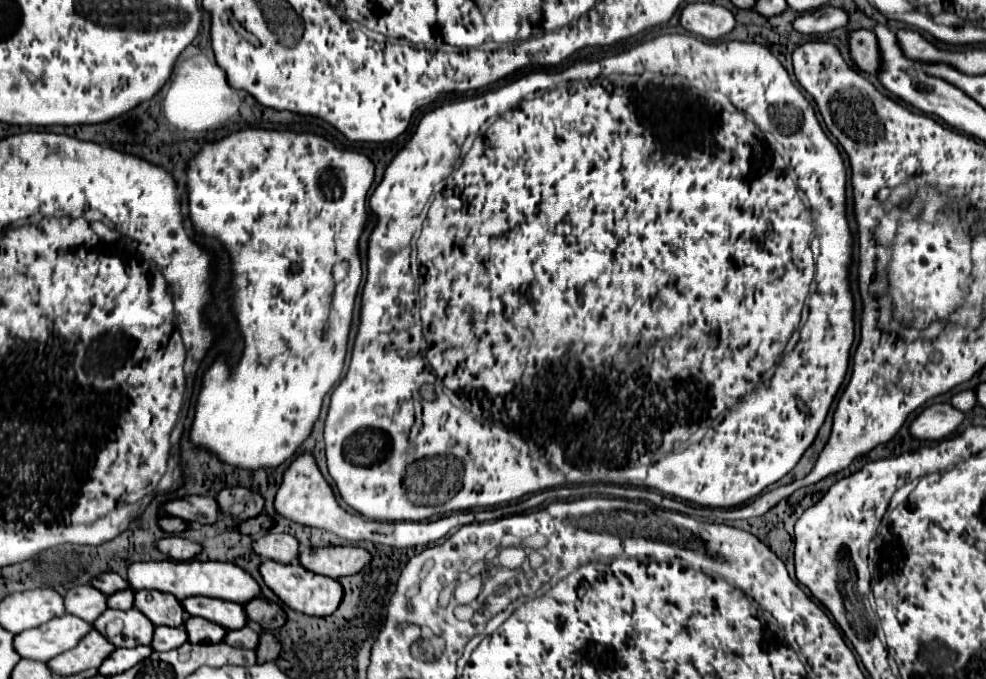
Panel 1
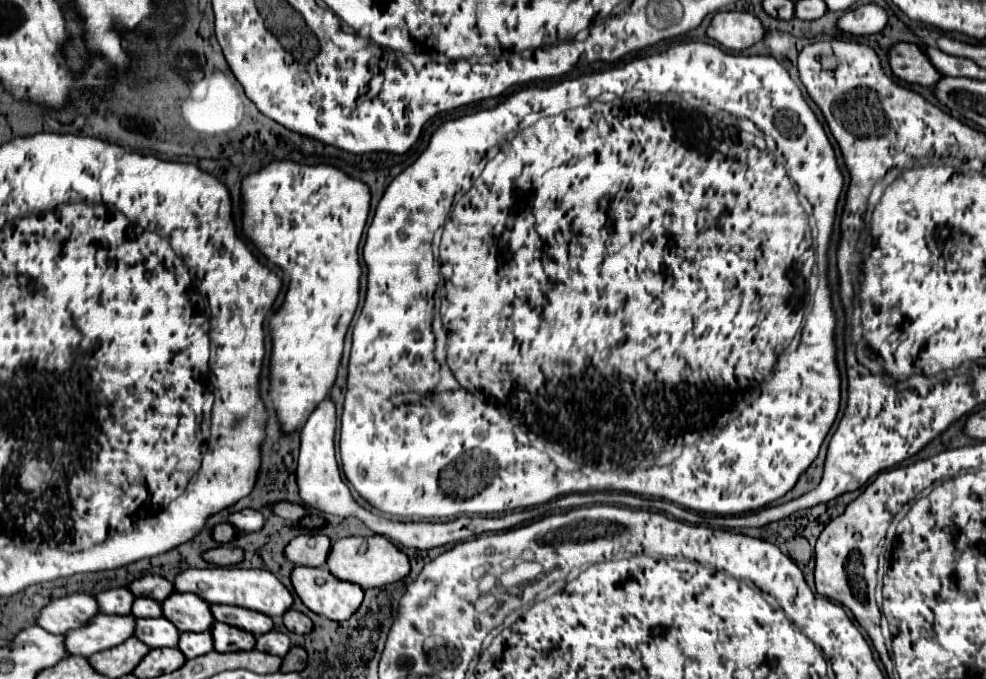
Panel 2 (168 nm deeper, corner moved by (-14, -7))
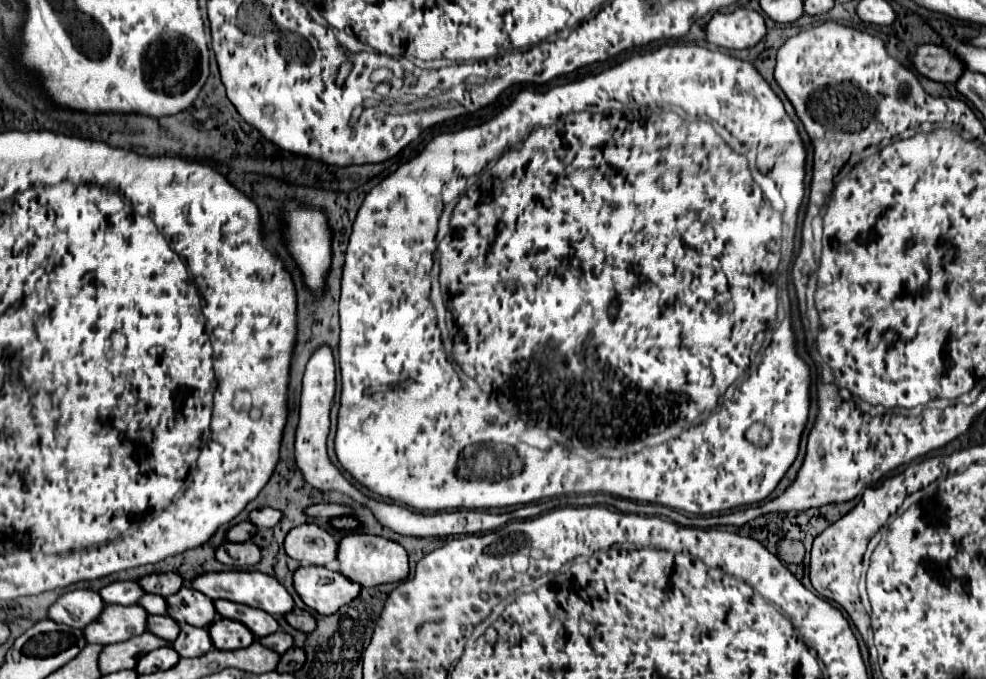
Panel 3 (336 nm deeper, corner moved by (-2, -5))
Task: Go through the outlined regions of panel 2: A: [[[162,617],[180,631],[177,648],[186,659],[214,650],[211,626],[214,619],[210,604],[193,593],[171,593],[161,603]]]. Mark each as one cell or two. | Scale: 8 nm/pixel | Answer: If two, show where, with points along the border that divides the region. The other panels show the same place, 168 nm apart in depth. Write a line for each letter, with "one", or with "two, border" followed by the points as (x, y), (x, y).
A: two, border (209, 631), (194, 632), (180, 632)

